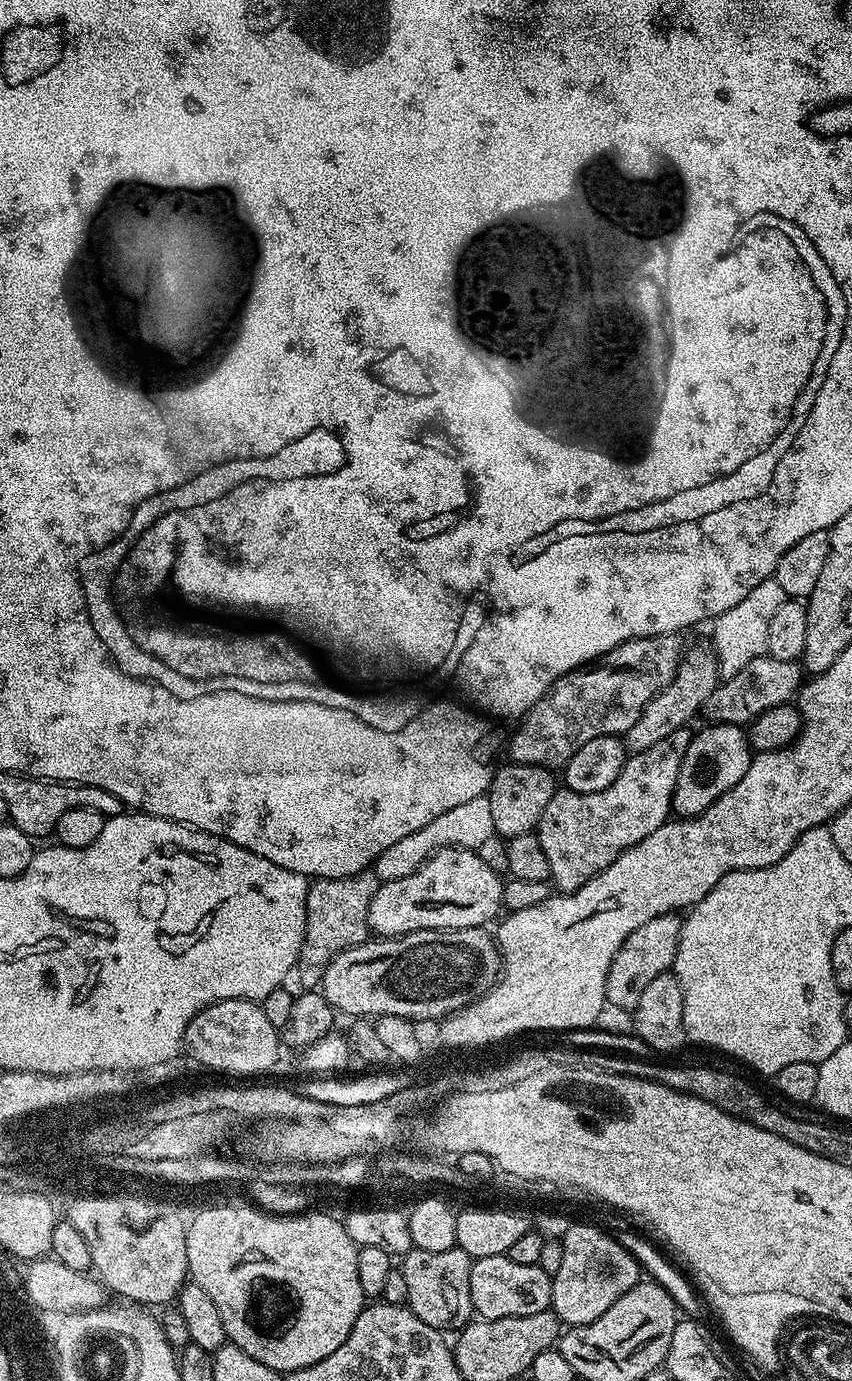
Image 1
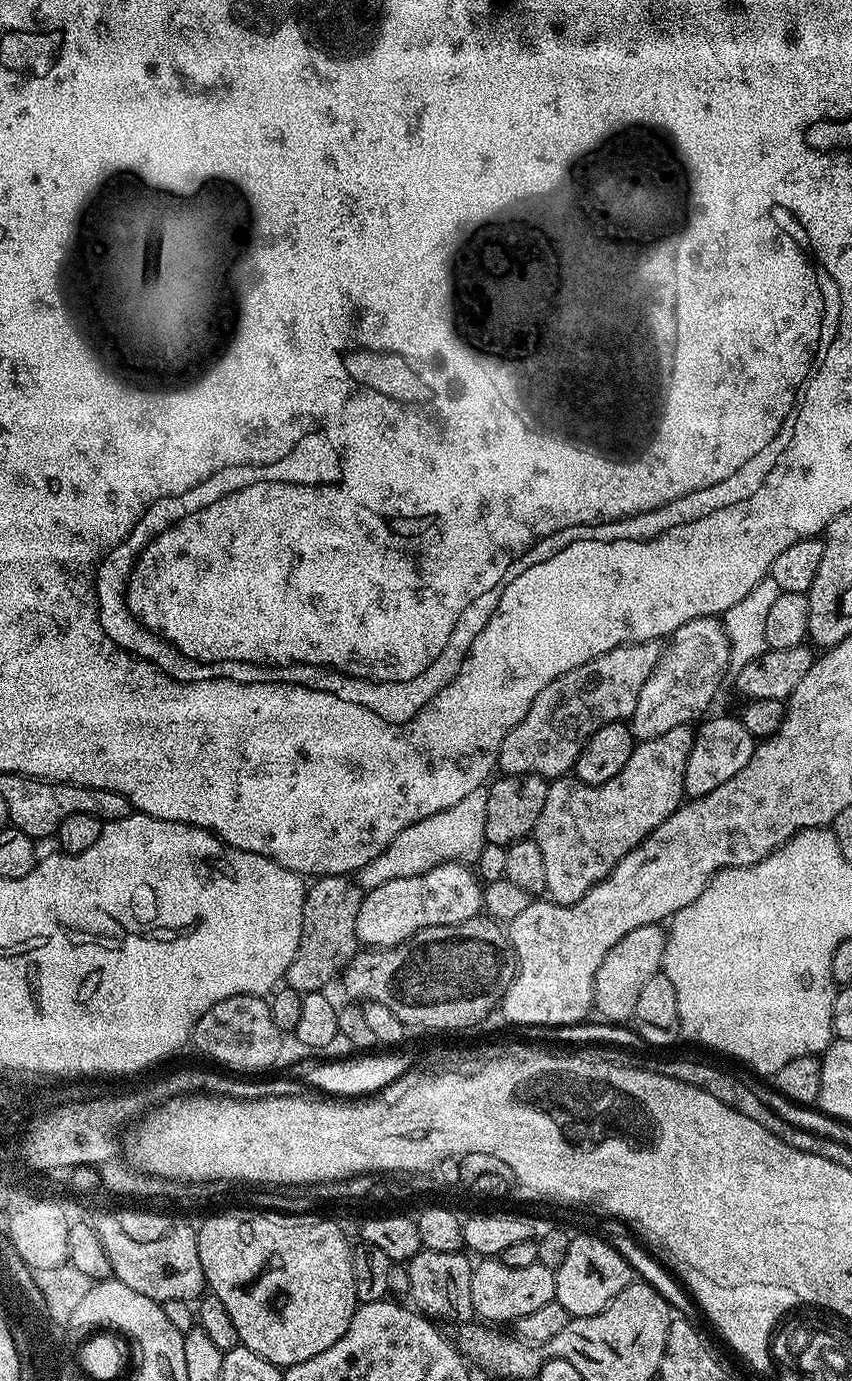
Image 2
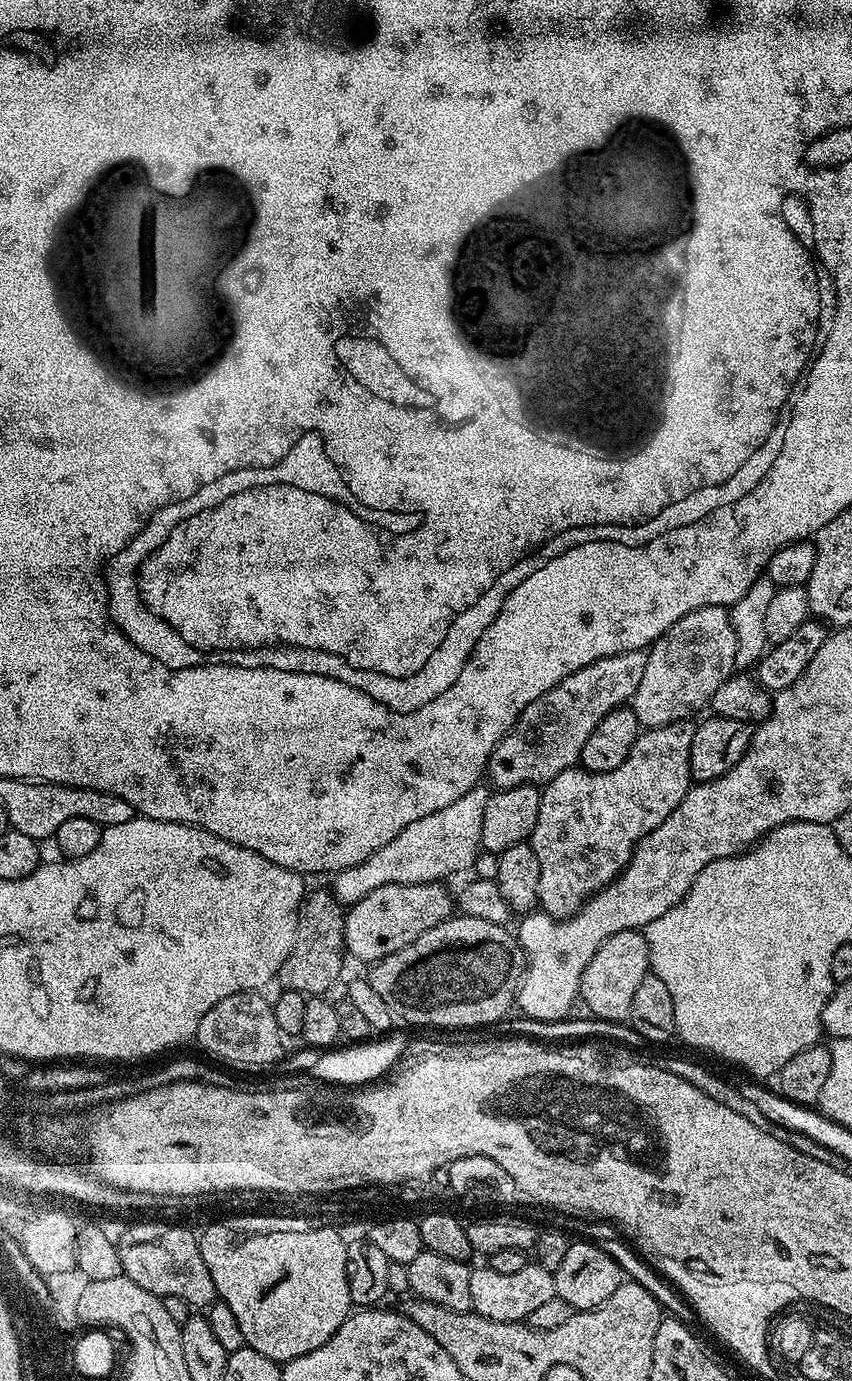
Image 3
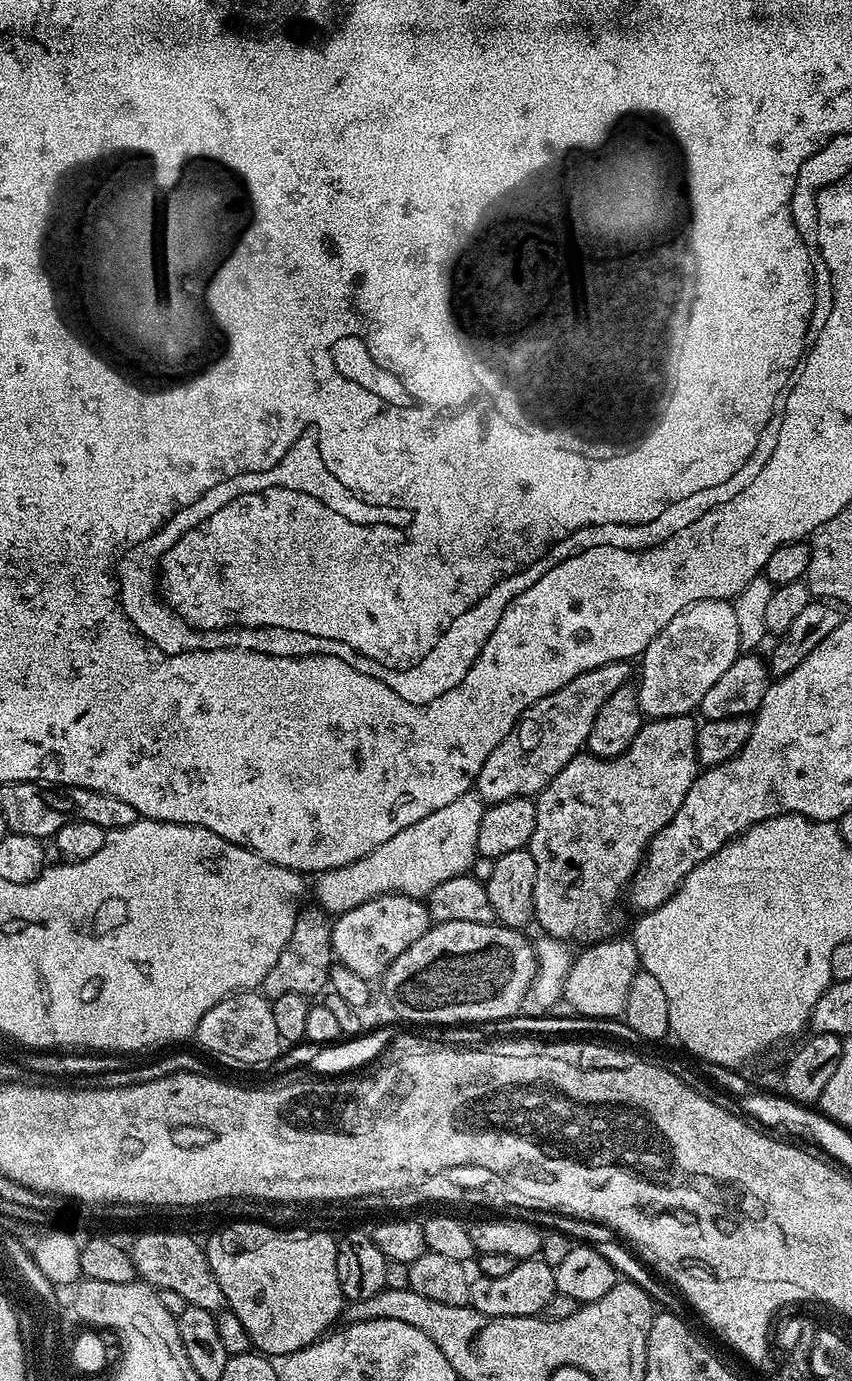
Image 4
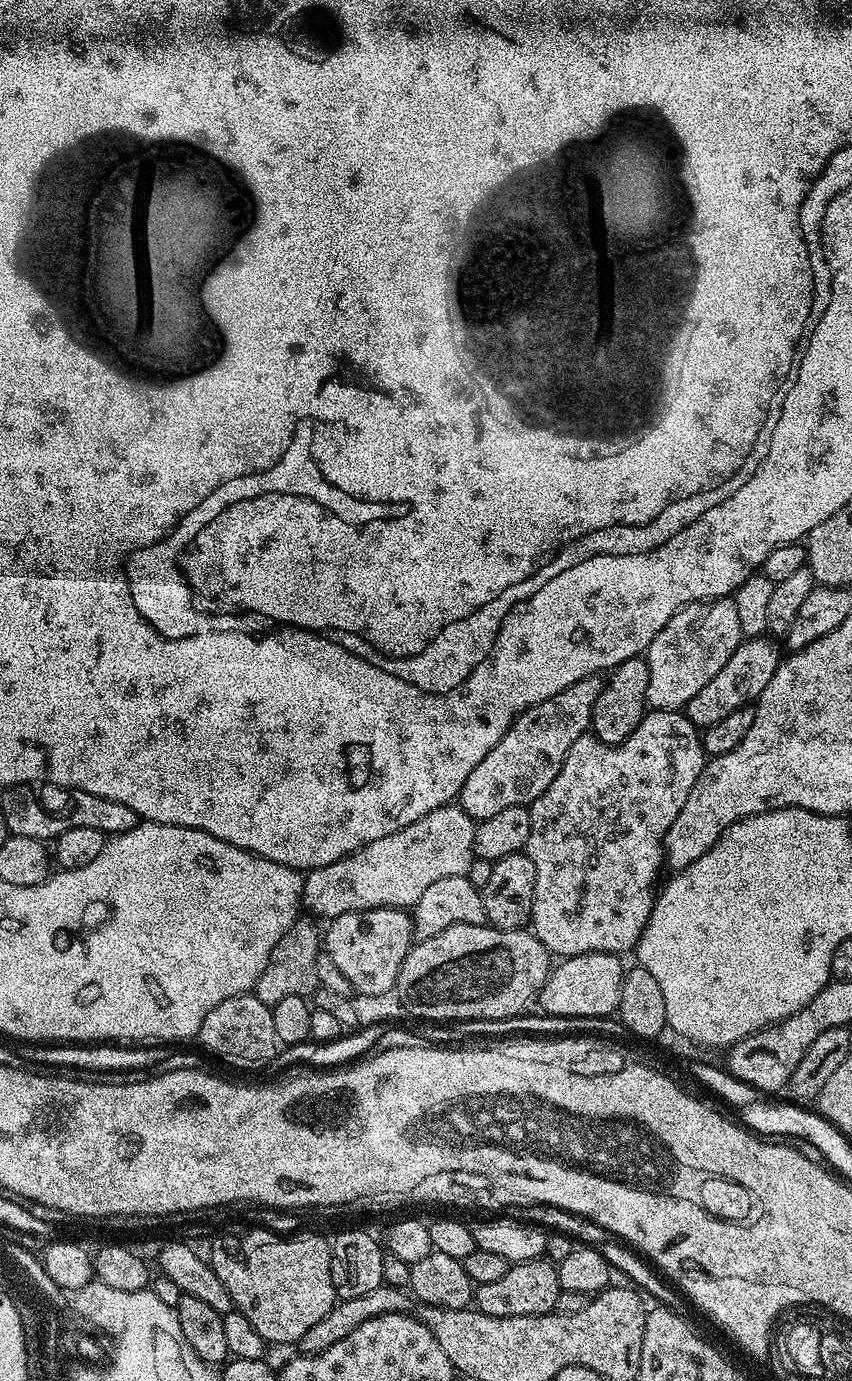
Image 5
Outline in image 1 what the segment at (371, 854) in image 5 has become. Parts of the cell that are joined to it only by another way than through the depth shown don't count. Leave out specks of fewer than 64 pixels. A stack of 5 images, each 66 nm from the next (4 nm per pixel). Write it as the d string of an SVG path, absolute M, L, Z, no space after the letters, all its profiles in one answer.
M487 795L474 798L471 802L465 802L462 806L454 806L454 810L446 810L446 814L438 814L434 822L426 822L422 830L414 830L406 834L406 838L394 842L382 854L374 865L374 871L382 882L397 880L398 878L410 878L418 869L441 848L471 848L475 850L486 842L486 838L494 835L494 818L490 814L490 802Z

